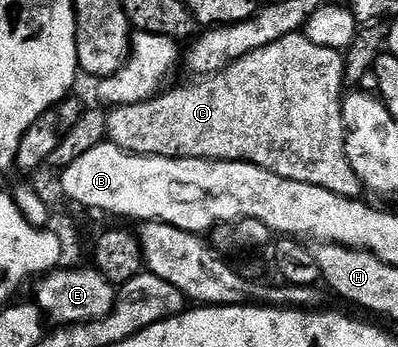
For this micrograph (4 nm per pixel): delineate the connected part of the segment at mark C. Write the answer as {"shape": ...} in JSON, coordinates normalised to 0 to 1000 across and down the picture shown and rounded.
{"shape":[[[741,95],[724,107],[704,107],[704,118],[683,118],[683,130],[663,130],[663,141],[643,141],[633,153],[603,164],[603,176],[593,176],[553,210],[500,225],[480,251],[447,251],[440,262],[417,256],[389,274],[384,285],[367,285],[357,297],[284,311],[271,329],[266,398],[302,429],[312,429],[319,450],[327,452],[369,447],[372,452],[422,452],[425,458],[550,458],[585,470],[631,470],[653,487],[673,487],[673,499],[693,499],[693,510],[794,533],[804,545],[824,545],[854,568],[894,573],[912,559],[915,542],[869,450],[869,352],[859,346],[867,222],[869,173],[862,150],[824,141],[814,130],[794,130],[794,118],[774,118],[774,107],[764,95]]]}

